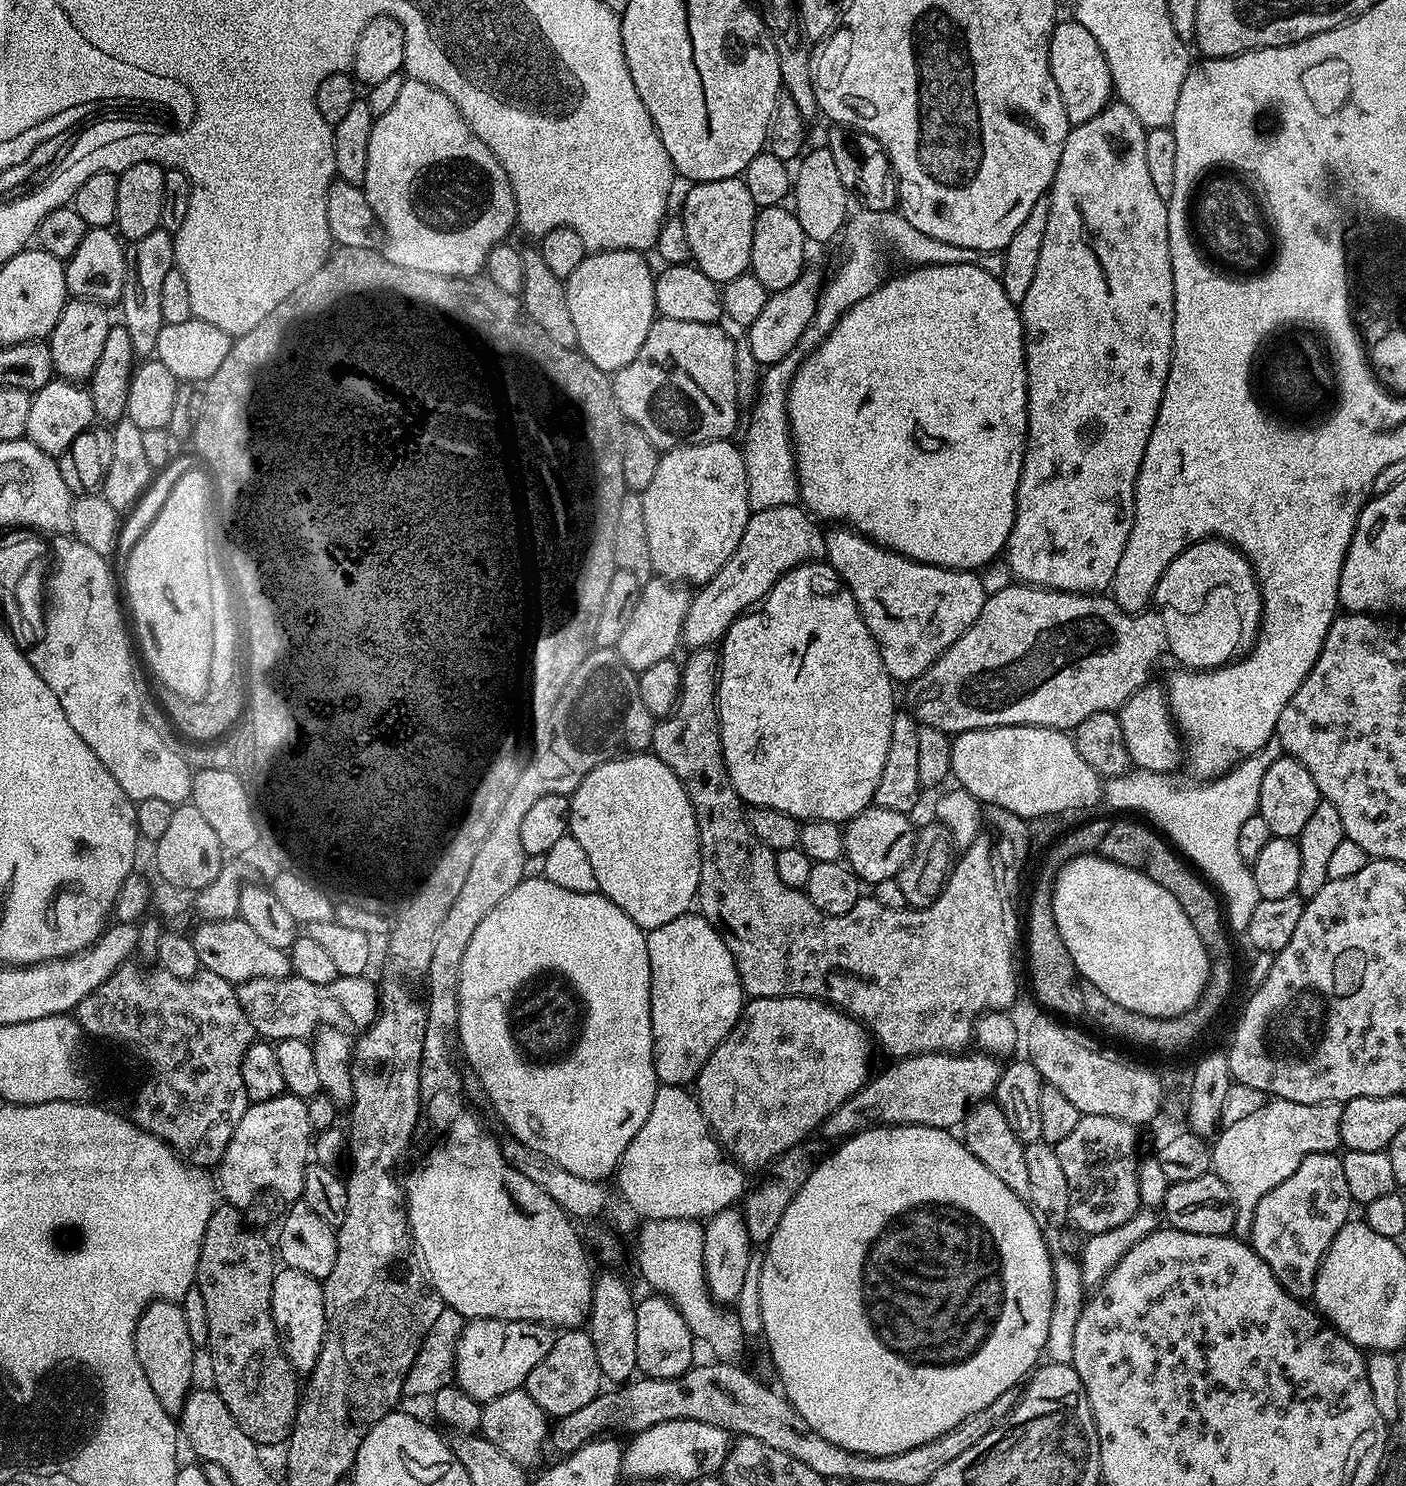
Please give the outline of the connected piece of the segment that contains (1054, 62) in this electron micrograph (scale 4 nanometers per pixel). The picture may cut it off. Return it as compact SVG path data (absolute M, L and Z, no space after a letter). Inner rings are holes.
M1071 18L1061 19L1048 43L1048 61L1054 82L1058 82L1058 94L1062 94L1062 106L1066 106L1069 125L1090 122L1090 118L1108 107L1114 96L1110 66L1106 66L1106 58L1086 26Z

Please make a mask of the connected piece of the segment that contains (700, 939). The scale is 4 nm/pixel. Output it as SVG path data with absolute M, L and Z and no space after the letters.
M689 910L683 916L674 918L674 922L666 922L666 926L658 926L647 933L648 953L650 954L650 1022L652 1023L652 1061L656 1067L656 1078L660 1084L675 1084L688 1086L700 1075L702 1066L714 1054L714 1050L728 1037L730 1030L740 1020L740 1014L744 1011L746 997L744 987L740 985L740 975L736 969L734 958L726 946L726 942L720 937L716 927L709 920L695 911Z

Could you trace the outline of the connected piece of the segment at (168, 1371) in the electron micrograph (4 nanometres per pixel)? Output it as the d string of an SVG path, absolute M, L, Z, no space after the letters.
M155 1300L153 1304L149 1304L136 1323L136 1353L158 1402L162 1402L162 1410L166 1410L174 1418L179 1417L186 1398L194 1387L192 1351L194 1345L186 1326L183 1307L170 1300Z

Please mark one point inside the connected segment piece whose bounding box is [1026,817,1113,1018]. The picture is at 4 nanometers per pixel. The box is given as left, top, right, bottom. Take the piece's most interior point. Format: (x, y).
(1052, 974)

